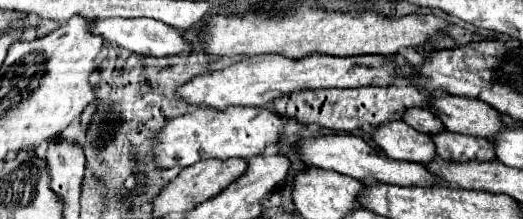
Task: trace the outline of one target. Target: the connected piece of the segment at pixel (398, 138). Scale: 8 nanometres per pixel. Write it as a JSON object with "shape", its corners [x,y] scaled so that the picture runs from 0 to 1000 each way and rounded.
{"shape":[[[751,553],[748,571],[728,571],[709,607],[717,653],[751,726],[824,744],[836,717],[832,653],[824,616],[790,589],[771,553]]]}

